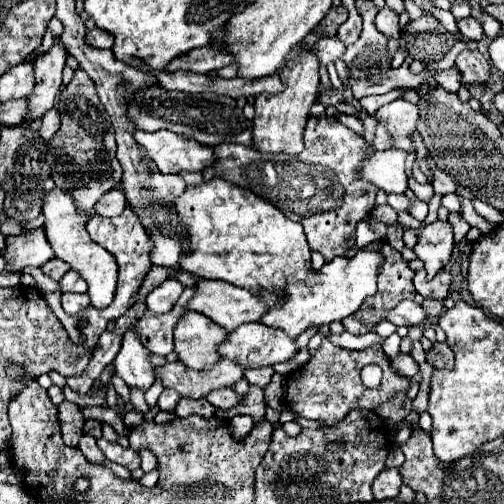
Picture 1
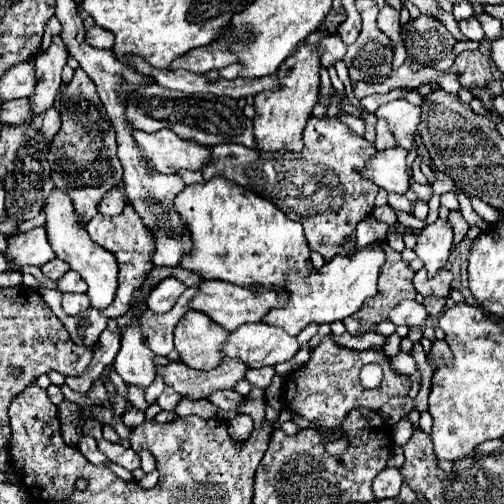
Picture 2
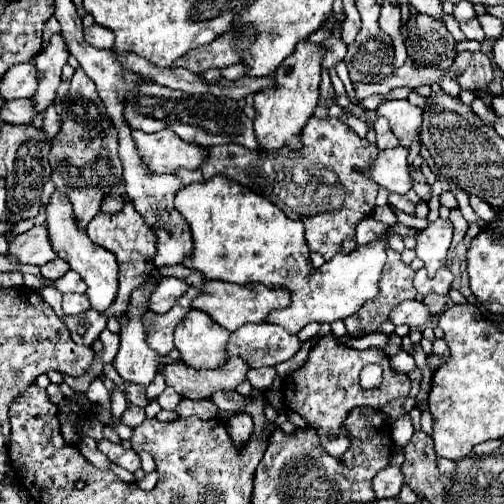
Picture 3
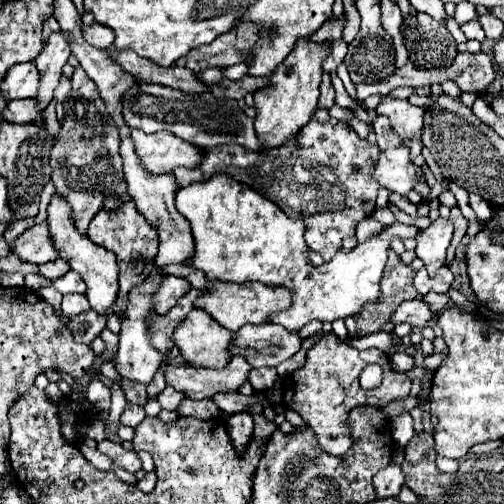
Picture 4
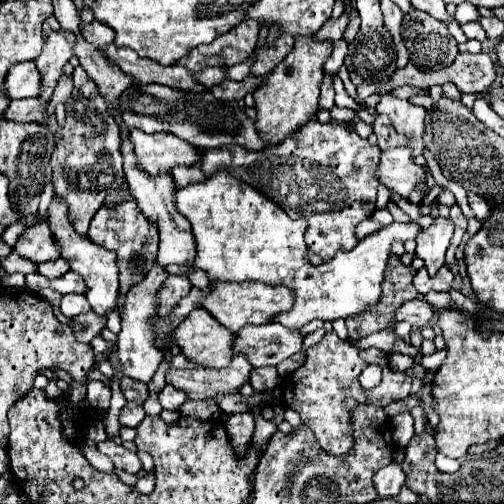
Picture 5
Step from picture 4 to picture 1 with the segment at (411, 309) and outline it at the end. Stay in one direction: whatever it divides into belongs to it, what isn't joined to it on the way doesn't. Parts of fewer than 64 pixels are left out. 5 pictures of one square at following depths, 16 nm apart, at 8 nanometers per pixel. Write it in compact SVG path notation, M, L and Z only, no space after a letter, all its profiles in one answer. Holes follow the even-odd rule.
M402 300L386 314L386 320L390 320L396 326L420 326L424 324L426 314L422 306L418 306L414 300Z

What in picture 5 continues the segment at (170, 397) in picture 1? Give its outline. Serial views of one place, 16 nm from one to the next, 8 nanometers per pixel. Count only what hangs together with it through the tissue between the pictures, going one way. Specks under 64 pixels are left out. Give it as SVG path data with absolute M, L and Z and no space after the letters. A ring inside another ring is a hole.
M166 386L164 392L158 394L158 400L160 400L162 408L166 408L166 410L176 410L176 408L186 400L186 398L188 398L188 396L186 396L184 392L174 390L172 386Z

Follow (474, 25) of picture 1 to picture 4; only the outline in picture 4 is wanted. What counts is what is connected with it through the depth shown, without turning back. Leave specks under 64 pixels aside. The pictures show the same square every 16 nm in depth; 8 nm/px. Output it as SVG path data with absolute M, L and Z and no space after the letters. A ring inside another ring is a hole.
M470 20L470 22L466 22L466 24L462 24L460 26L462 28L462 32L466 34L466 38L468 40L478 40L478 42L484 42L484 30L482 30L482 26L480 26L480 22L478 20Z

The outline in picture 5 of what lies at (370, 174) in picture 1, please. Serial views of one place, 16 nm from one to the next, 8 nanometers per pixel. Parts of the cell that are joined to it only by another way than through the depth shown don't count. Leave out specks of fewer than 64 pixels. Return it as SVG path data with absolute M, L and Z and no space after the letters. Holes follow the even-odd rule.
M392 148L380 154L380 162L376 168L376 178L388 190L398 192L400 196L408 196L416 184L424 182L424 170L418 166L412 156L410 148Z

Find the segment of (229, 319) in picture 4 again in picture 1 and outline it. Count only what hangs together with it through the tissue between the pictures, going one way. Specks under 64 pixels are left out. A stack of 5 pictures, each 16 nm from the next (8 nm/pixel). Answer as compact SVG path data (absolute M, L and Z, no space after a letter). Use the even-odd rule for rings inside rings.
M198 280L196 288L194 288L194 296L188 302L188 310L200 312L204 316L208 316L210 320L214 320L216 324L220 324L224 330L232 330L238 328L244 322L258 322L260 316L278 302L276 296L254 296L252 292L232 286L228 282L220 282L220 280Z

